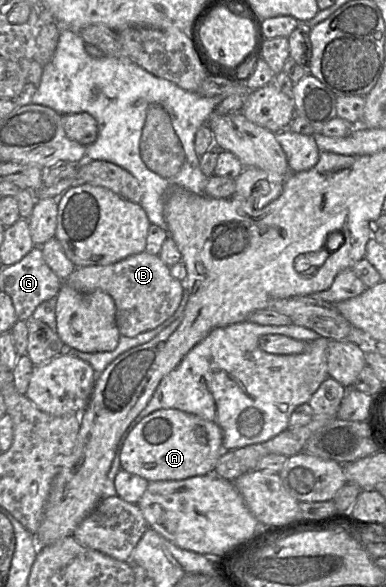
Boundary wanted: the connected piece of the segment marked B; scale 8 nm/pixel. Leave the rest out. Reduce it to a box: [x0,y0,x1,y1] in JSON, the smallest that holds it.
[63,251,185,338]

